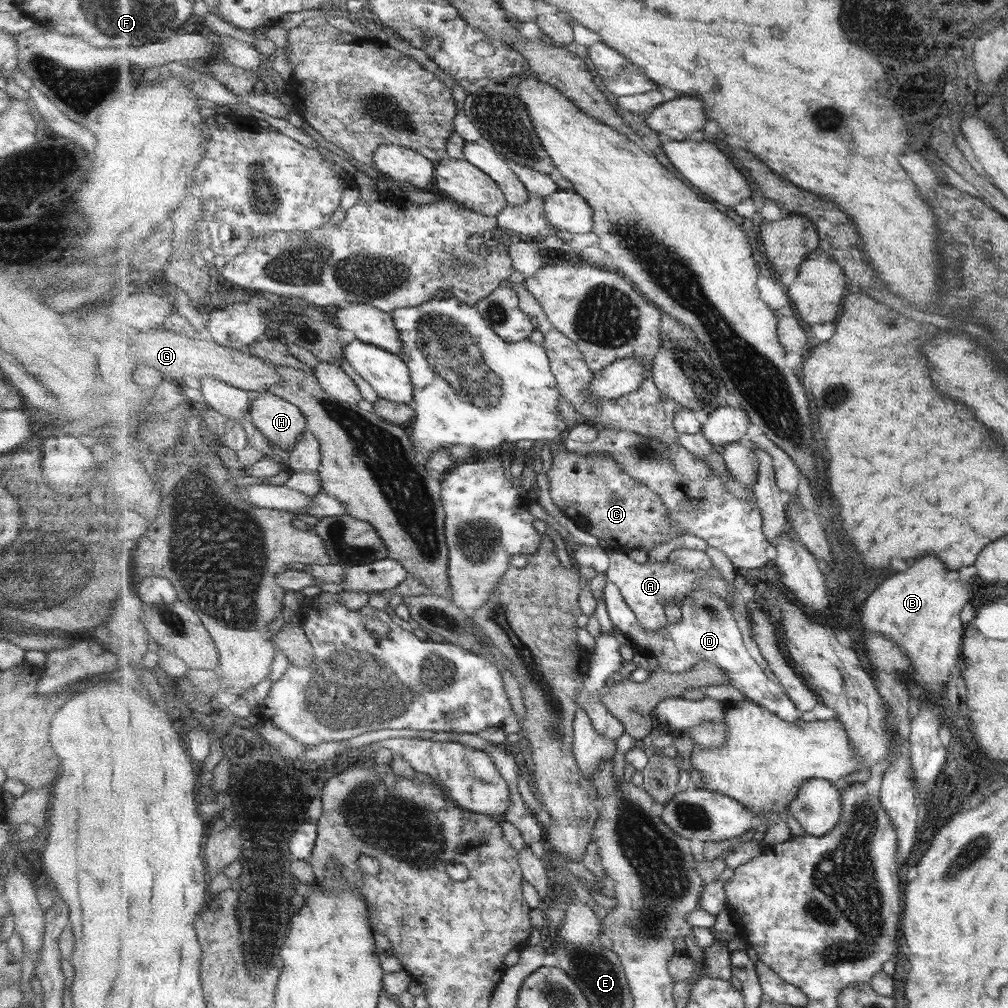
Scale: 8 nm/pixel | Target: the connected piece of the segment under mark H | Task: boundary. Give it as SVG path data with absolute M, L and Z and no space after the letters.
M265 392L251 404L249 415L254 426L276 450L291 452L301 433L309 430L303 411L287 399Z

